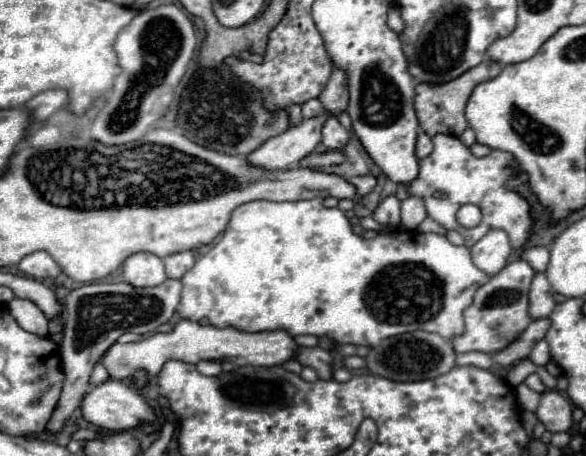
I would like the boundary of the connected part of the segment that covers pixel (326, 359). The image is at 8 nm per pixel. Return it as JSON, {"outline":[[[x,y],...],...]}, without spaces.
{"outline":[[[318,346],[316,348],[300,348],[296,354],[296,360],[302,366],[314,368],[322,380],[332,378],[332,356],[328,350],[322,350]]]}

